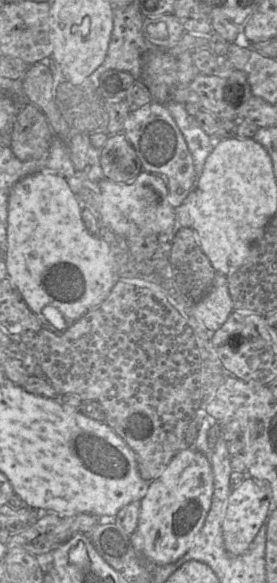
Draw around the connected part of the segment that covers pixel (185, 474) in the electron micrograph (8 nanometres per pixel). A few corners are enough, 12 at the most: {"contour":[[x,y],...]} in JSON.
{"contour":[[194,447],[147,482],[140,554],[169,564],[210,509],[211,464]]}

